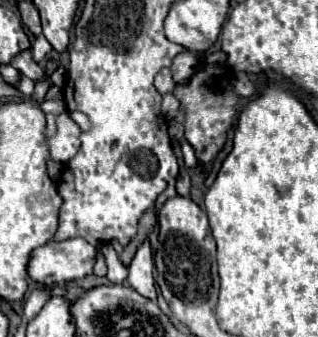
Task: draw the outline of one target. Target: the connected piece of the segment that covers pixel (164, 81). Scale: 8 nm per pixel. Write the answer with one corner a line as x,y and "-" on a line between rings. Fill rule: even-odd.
161,69
161,71
157,73
157,77
155,77
155,89
157,89
161,95
173,93
173,89
175,89
175,81
173,81
169,69

